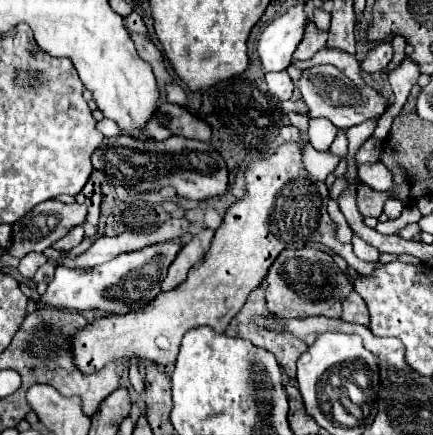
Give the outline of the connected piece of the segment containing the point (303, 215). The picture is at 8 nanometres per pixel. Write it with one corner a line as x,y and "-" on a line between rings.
294,142
282,144
276,150
276,154
272,154
270,158
260,158
260,160
250,162
250,166
246,170
246,196
228,208
220,228
214,234
208,254
190,268
188,278
178,288
174,288
170,292
160,292
150,304
146,304
140,310
126,312
122,316
112,314
112,316
104,316
104,318
88,322
86,328
82,328
74,334
74,340
72,340
74,364
78,364
78,370
84,374
94,374
100,368
104,368
108,362
128,362
130,358
138,360
140,370
144,364
158,364
162,368
168,368
170,364
174,364
174,360
178,356
180,340
188,330
198,328
198,326
210,326
210,328
214,328
214,332
226,330
230,320
242,310
248,294
262,284
270,264
286,248
304,248
306,244
320,242
326,248
330,248
332,252
340,254
348,262
348,266
352,266
356,272
362,272
368,276
374,270
374,264
356,258
352,244
342,244
336,238
338,226
336,226
336,222
330,220
330,216
326,212
326,204
328,204
326,184
314,182
310,178
310,174
302,166
300,148

